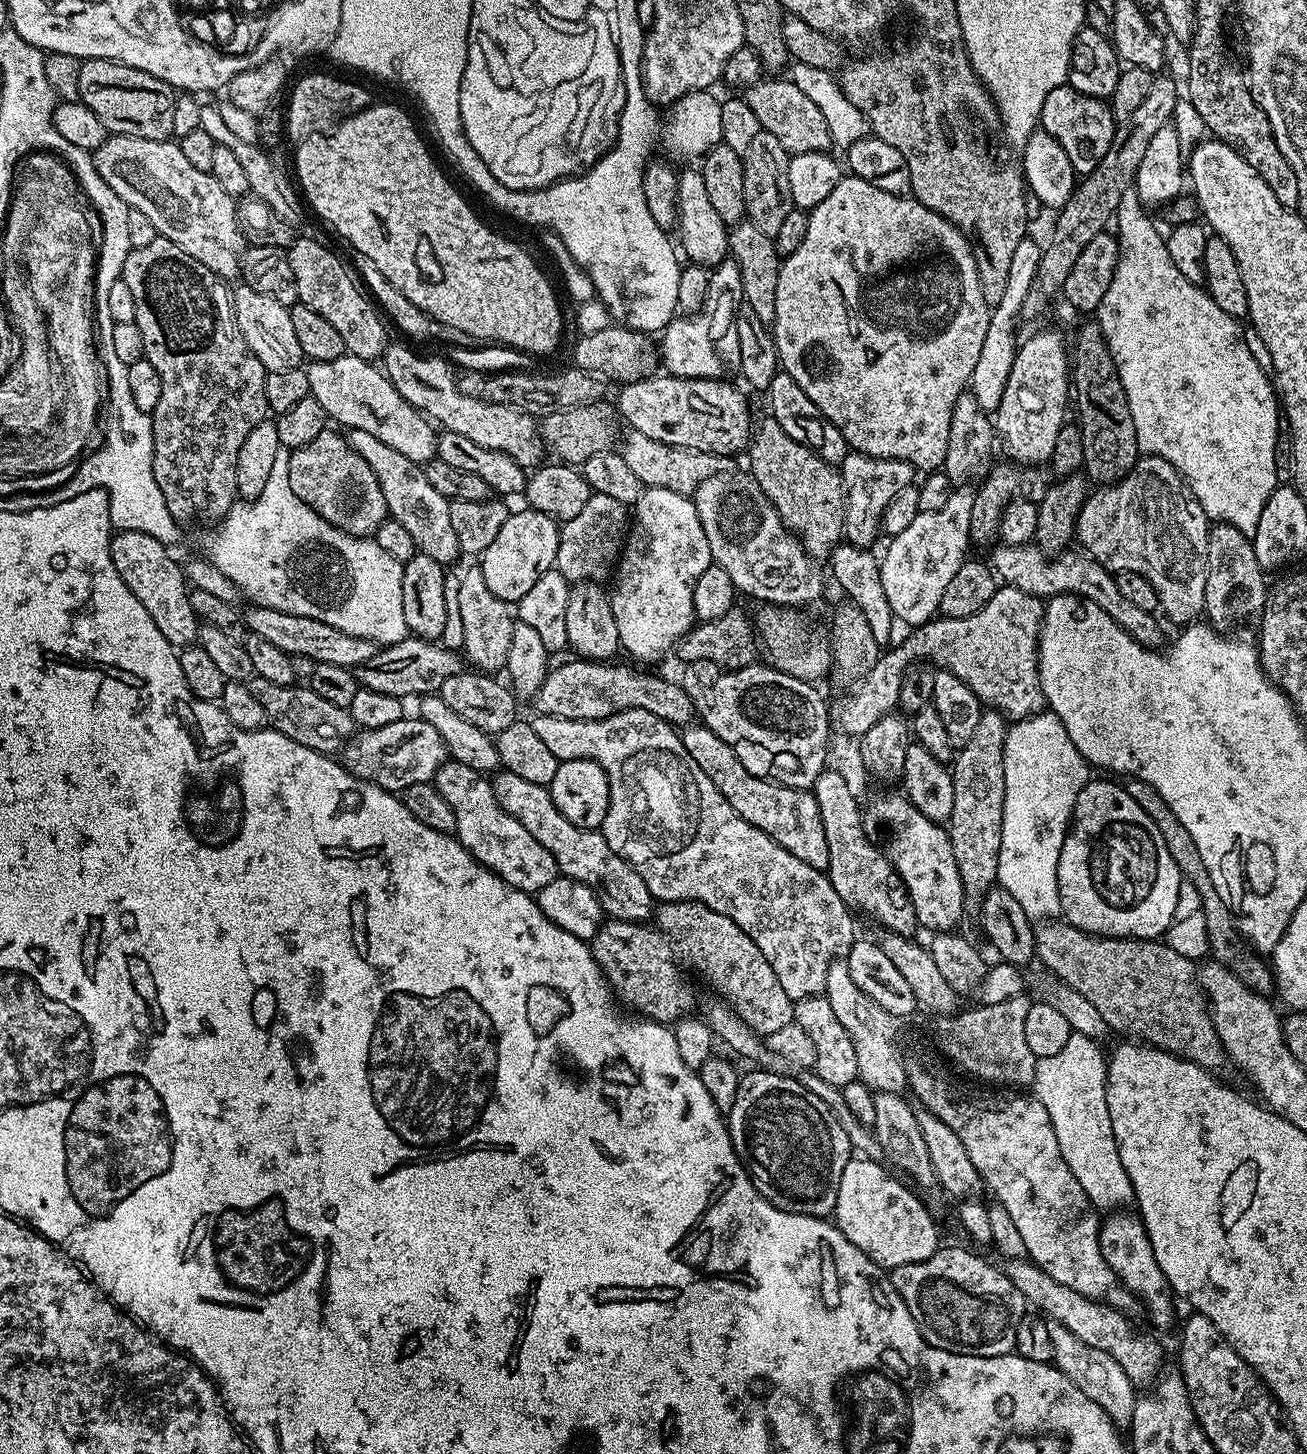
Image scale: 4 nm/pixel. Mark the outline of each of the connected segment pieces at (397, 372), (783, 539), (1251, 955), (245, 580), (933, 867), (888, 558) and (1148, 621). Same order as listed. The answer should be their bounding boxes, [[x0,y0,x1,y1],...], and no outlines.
[[382,342,542,470],[694,470,824,606],[1122,776,1275,995],[207,447,410,646],[866,794,966,933],[879,486,973,626],[991,543,1165,649]]

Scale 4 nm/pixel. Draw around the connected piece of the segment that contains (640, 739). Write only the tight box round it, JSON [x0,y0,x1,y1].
[530,708,858,1002]

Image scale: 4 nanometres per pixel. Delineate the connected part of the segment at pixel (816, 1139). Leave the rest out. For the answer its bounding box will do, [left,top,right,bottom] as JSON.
[726,1071,853,1218]

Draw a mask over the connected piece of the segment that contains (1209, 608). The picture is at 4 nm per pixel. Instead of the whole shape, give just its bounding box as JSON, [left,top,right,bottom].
[1203,523,1266,629]

